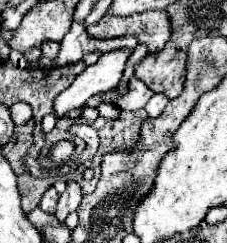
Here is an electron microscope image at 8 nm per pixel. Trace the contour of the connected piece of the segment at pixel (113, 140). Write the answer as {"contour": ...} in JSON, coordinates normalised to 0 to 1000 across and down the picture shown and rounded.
{"contour":[[[586,453],[586,461],[533,461],[533,486],[515,502],[480,502],[463,486],[427,486],[401,502],[410,527],[427,527],[445,601],[436,626],[480,626],[480,617],[542,617],[542,609],[586,609],[612,576],[612,527],[621,502],[648,486],[639,453]]]}

